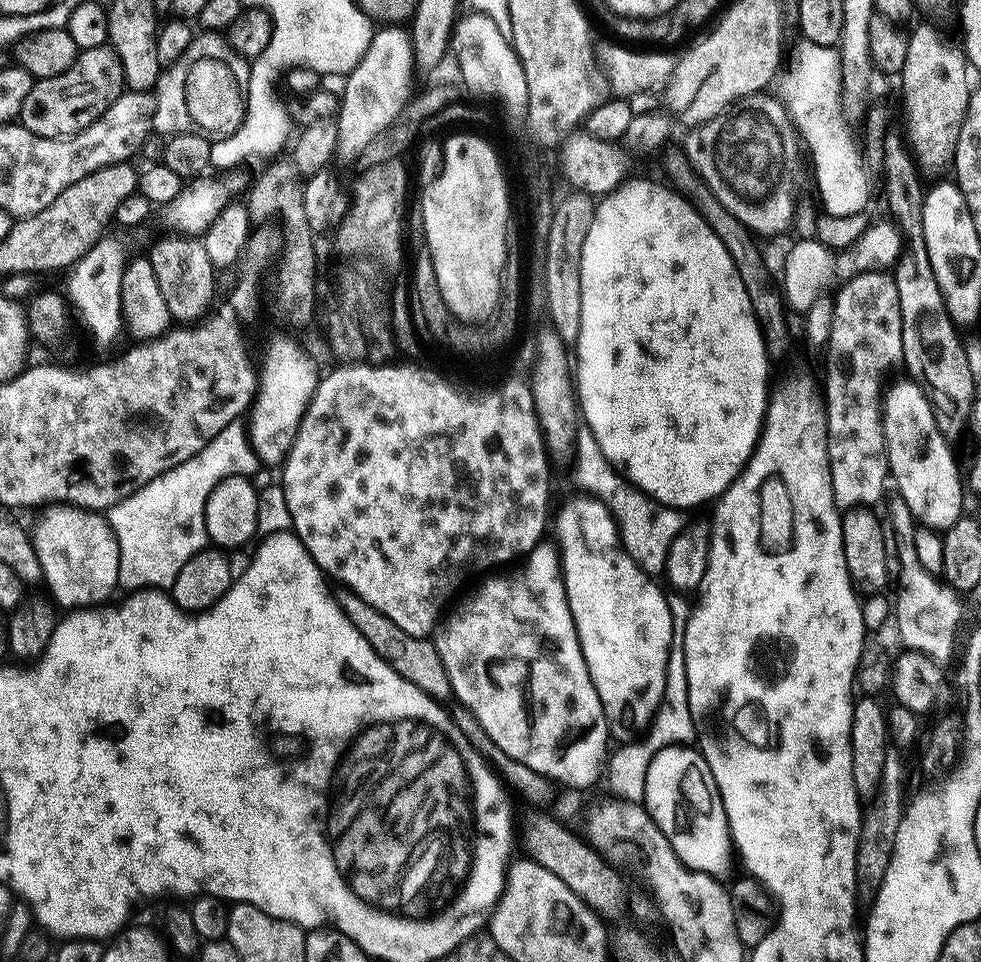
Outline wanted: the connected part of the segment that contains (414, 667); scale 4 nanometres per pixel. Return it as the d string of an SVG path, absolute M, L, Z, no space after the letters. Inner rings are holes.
M340 590L335 593L335 597L340 604L340 609L346 614L346 618L350 618L354 630L358 630L358 634L362 634L362 638L370 642L373 650L386 663L391 664L397 674L406 678L406 682L414 682L418 690L422 690L437 702L444 702L444 699L452 696L452 683L448 677L448 671L431 639L406 634L402 626L390 622L386 614L374 610L374 606L370 606L362 598L355 596L353 592Z

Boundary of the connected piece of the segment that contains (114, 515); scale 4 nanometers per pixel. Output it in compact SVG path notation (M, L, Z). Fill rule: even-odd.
M235 420L228 423L195 455L168 468L146 486L138 489L134 495L116 503L109 509L108 517L119 544L119 585L132 592L147 588L169 589L180 572L187 569L194 554L207 545L205 504L213 487L228 476L251 477L259 467L260 459L252 449L245 425L240 420Z

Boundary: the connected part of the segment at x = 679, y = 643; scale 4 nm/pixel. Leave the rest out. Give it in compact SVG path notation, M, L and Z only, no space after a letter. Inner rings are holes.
M676 634L672 638L672 648L668 652L668 669L666 670L666 686L664 698L660 709L656 711L656 717L648 726L648 731L642 738L619 745L616 753L613 751L606 760L606 780L608 776L608 788L617 800L629 800L635 804L644 799L644 783L646 774L650 770L650 762L663 748L673 746L688 746L697 739L696 723L690 714L690 702L688 701L688 683L686 682L686 662L684 661L684 637Z

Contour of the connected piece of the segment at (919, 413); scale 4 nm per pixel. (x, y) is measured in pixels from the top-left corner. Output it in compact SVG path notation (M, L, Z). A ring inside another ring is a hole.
M904 378L901 379L901 384L896 384L887 389L886 399L882 404L882 419L884 422L884 435L886 437L886 466L890 471L890 476L896 479L896 488L895 491L901 496L902 499L905 500L906 505L912 511L912 515L914 515L915 519L925 524L928 528L940 528L939 530L946 530L950 526L954 526L956 521L961 519L962 513L960 512L964 508L964 488L960 485L960 472L956 469L956 460L952 457L952 452L948 449L949 441L946 439L943 432L941 432L940 427L938 426L938 422L936 421L936 415L932 411L932 404L929 403L927 398L924 396L923 390L916 384L912 383L911 380Z

